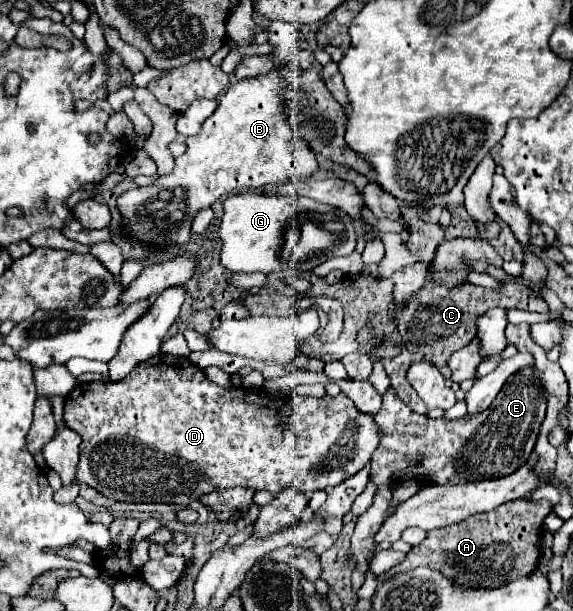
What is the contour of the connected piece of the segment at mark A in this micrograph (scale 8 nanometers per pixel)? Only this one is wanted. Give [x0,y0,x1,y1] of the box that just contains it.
[388,498,550,588]

